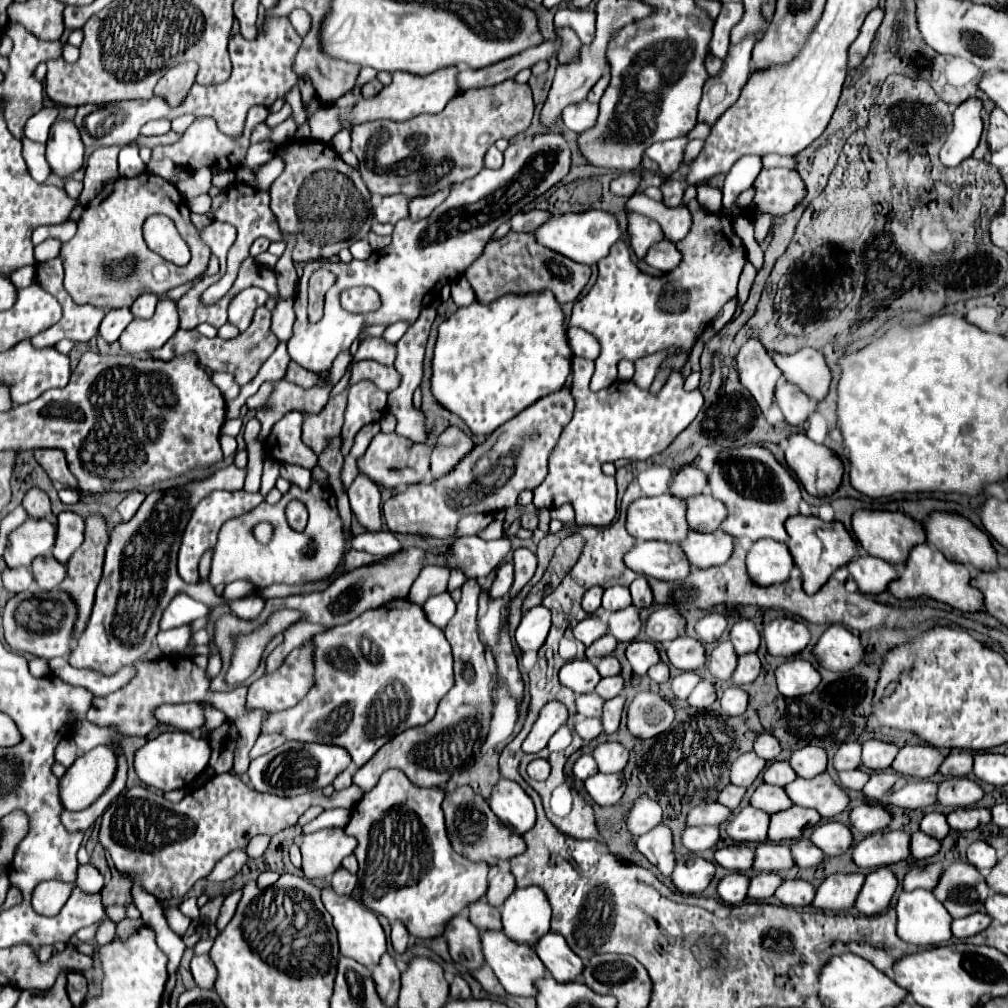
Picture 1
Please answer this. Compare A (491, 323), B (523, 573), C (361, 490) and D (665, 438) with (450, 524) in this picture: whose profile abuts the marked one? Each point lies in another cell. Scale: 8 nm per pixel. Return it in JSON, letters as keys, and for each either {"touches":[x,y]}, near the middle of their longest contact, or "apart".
{"A":{"touches":[523,410]},"B":"apart","C":{"touches":[381,513]},"D":{"touches":[558,439]}}

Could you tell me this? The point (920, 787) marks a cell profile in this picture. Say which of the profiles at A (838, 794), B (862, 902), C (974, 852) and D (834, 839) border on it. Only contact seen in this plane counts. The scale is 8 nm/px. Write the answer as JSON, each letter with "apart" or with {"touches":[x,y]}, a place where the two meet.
{"A":"apart","B":"apart","C":"apart","D":"apart"}

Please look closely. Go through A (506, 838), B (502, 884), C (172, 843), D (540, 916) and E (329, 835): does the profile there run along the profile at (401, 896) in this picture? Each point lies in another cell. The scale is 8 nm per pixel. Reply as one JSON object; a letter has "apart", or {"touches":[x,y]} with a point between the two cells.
{"A":{"touches":[450,840]},"B":{"touches":[487,888]},"C":{"touches":[357,802]},"D":"apart","E":{"touches":[353,837]}}

